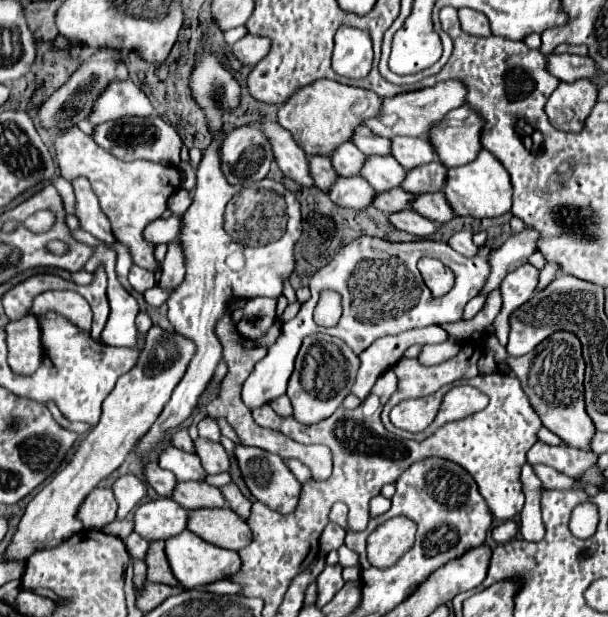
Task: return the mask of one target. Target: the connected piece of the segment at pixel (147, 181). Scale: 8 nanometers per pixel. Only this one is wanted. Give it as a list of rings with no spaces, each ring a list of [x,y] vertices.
[[[77,126],[61,130],[53,140],[53,148],[57,168],[65,180],[73,180],[77,176],[89,178],[91,188],[99,198],[101,210],[111,222],[117,242],[129,248],[133,262],[151,272],[159,272],[159,264],[153,258],[155,244],[143,236],[143,230],[165,212],[167,198],[181,186],[179,170],[149,160],[121,162],[119,158],[113,158],[113,154],[109,154],[107,150],[101,150],[93,142],[93,138],[83,134]]]

